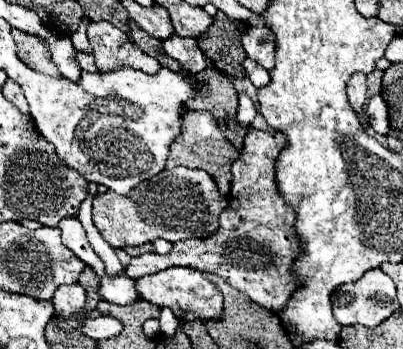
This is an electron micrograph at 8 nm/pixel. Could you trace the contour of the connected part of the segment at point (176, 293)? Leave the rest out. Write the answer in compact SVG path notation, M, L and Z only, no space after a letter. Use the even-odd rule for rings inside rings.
M170 267L166 271L158 271L148 277L140 277L136 281L136 289L140 289L140 297L152 305L168 307L180 321L214 321L222 319L222 291L210 283L204 273L192 267Z

